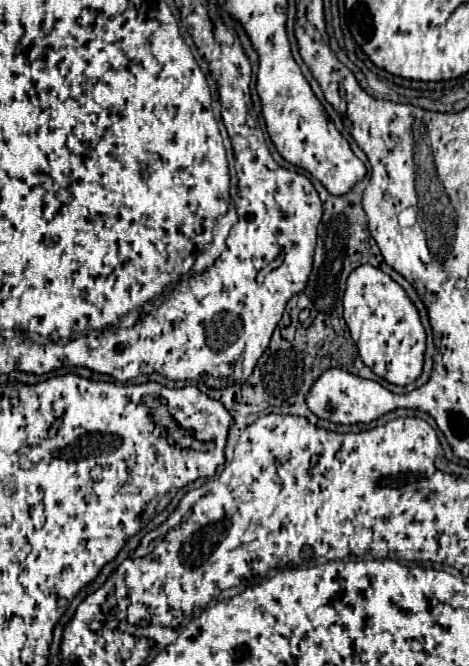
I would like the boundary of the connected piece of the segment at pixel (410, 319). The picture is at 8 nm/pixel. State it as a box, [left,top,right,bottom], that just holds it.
[343,265,425,385]

